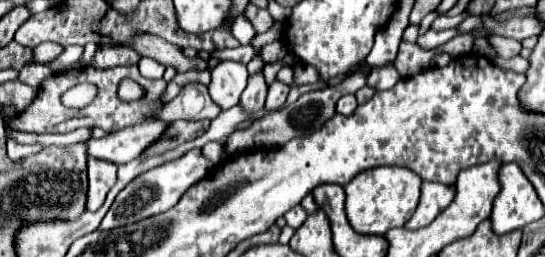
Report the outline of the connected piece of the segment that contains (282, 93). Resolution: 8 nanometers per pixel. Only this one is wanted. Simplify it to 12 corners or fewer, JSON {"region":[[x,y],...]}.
{"region":[[277,80],[269,86],[265,110],[279,110],[291,86]]}

